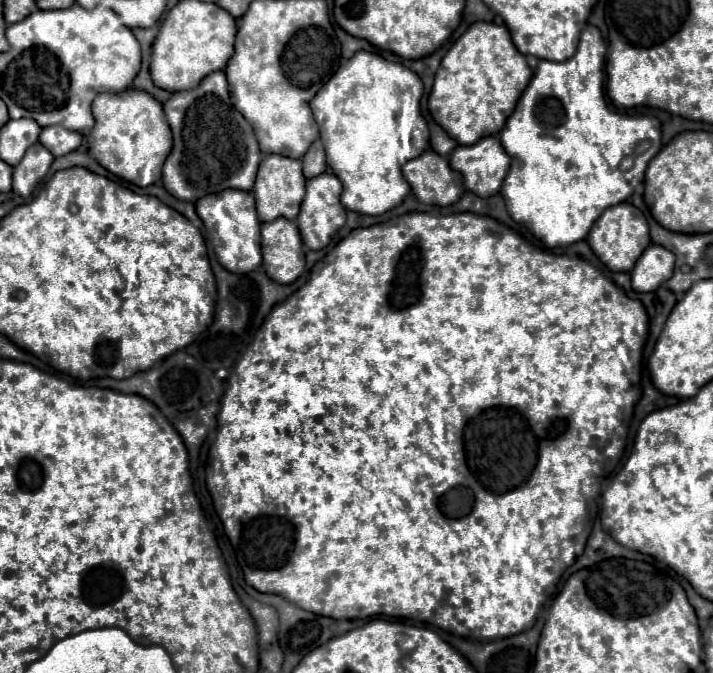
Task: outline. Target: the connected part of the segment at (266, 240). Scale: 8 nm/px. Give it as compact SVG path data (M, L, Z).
M290 219L262 223L262 257L264 271L278 283L294 283L304 271L304 249L298 225Z

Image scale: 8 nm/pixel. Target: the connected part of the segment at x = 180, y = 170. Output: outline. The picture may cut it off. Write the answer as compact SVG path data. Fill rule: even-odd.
M224 71L206 75L196 89L176 91L164 103L166 119L174 135L174 149L164 163L162 181L170 195L196 201L224 189L252 191L262 153L250 123L234 109Z

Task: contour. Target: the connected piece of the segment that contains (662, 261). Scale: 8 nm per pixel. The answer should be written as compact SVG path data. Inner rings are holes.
M650 245L632 269L632 289L638 293L656 291L672 277L674 253L662 245Z

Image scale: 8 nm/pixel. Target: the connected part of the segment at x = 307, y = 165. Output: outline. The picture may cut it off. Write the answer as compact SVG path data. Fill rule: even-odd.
M314 141L308 149L308 153L302 157L302 165L304 165L304 177L316 177L318 173L326 171L326 155L324 155L324 147L322 141Z

